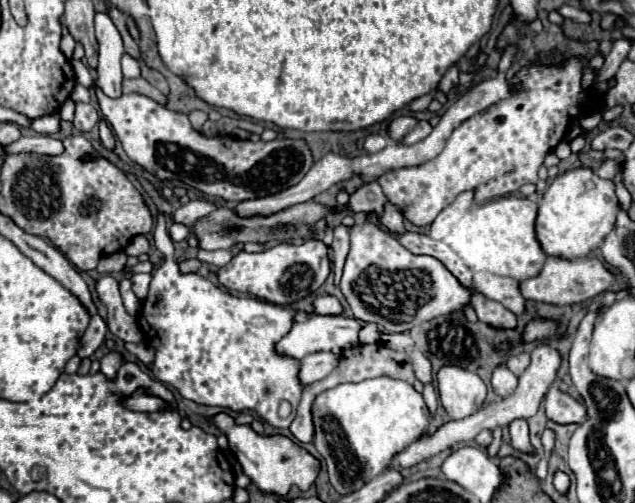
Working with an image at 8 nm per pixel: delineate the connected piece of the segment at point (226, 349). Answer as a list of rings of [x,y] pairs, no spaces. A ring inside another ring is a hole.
[[[159,215],[155,227],[155,247],[163,253],[164,261],[161,267],[151,273],[149,295],[145,297],[137,315],[145,343],[155,349],[155,361],[151,369],[155,379],[173,385],[181,393],[181,397],[189,401],[229,411],[255,411],[269,425],[287,429],[291,425],[291,419],[295,417],[303,387],[299,381],[299,359],[277,353],[275,345],[293,327],[293,317],[297,309],[253,297],[235,297],[197,273],[181,273],[173,258],[175,248],[173,245],[165,245],[167,241],[171,241],[171,237],[167,235],[165,217]],[[281,401],[291,403],[291,415],[287,419],[281,419],[277,415]]]

